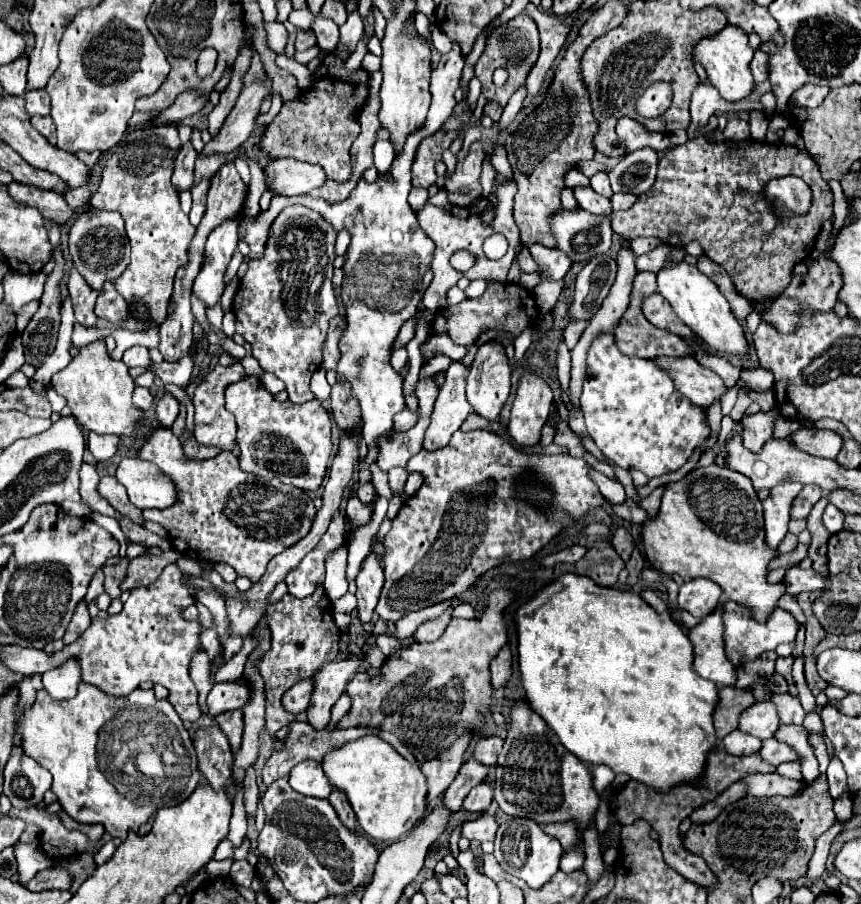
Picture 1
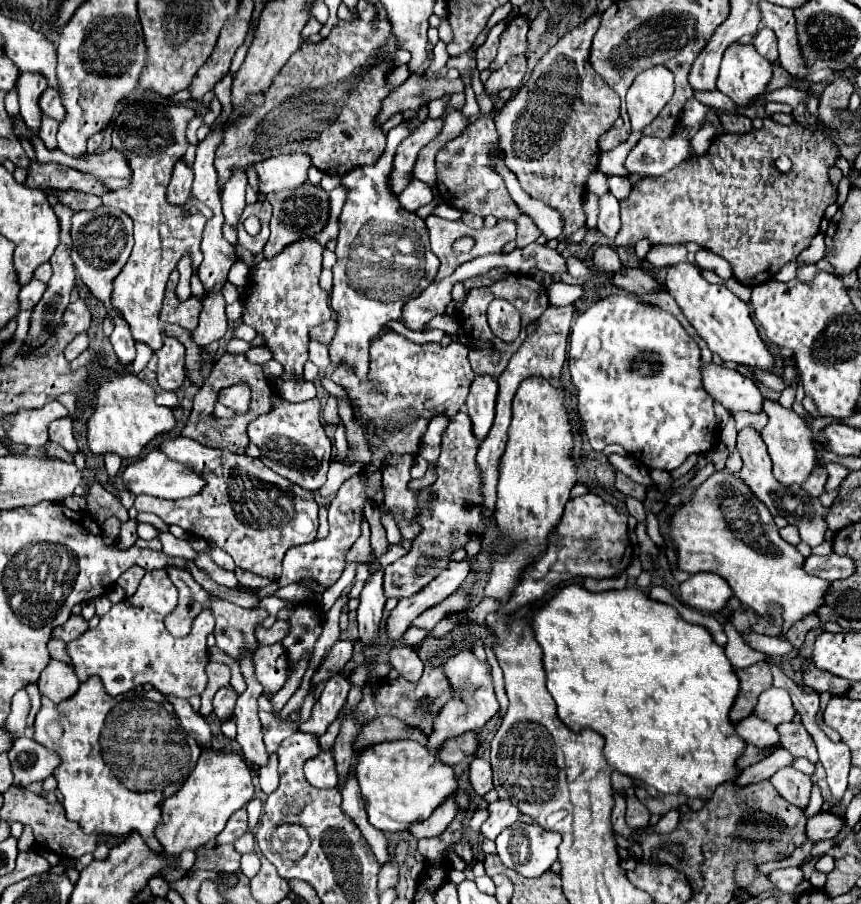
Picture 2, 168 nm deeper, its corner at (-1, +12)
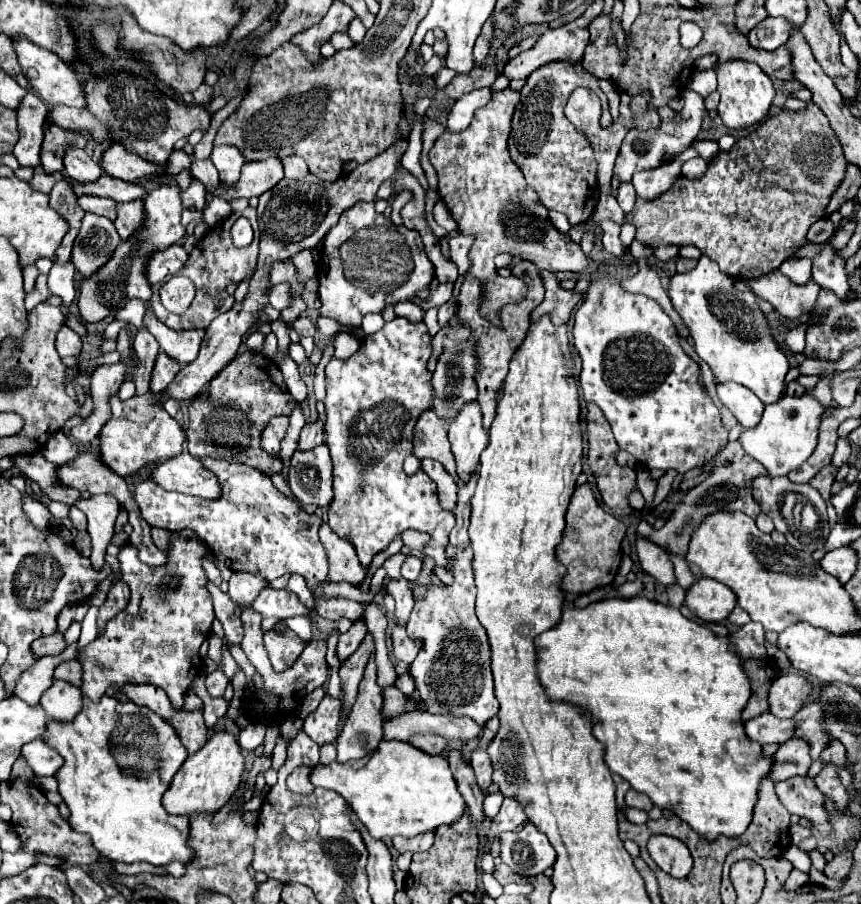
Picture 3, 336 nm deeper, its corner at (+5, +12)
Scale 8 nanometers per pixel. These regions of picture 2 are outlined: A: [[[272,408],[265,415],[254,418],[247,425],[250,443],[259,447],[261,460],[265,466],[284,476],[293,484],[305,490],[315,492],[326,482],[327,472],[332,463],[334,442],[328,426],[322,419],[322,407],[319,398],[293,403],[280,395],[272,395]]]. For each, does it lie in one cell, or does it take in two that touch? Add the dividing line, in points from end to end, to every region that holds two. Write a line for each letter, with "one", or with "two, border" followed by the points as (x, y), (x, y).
A: one

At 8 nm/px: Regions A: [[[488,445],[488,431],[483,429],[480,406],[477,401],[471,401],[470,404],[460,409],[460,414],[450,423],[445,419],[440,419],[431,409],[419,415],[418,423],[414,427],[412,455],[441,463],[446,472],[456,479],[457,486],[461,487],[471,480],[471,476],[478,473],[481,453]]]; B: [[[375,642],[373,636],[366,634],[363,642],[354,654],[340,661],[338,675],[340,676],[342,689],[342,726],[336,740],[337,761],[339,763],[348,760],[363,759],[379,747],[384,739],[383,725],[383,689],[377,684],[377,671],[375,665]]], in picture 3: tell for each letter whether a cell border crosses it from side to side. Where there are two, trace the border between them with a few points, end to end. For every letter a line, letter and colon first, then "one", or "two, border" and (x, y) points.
A: two, border (448, 423), (447, 439), (454, 458), (457, 479)
B: two, border (373, 657), (364, 667), (355, 699), (344, 721)

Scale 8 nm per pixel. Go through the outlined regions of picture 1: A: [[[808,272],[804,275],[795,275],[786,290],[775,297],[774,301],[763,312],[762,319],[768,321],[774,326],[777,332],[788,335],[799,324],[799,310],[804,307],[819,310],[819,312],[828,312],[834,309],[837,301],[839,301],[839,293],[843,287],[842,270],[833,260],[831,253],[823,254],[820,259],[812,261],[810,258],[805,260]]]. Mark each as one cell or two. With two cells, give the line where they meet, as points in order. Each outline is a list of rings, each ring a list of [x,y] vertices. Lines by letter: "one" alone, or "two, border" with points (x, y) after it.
A: one

